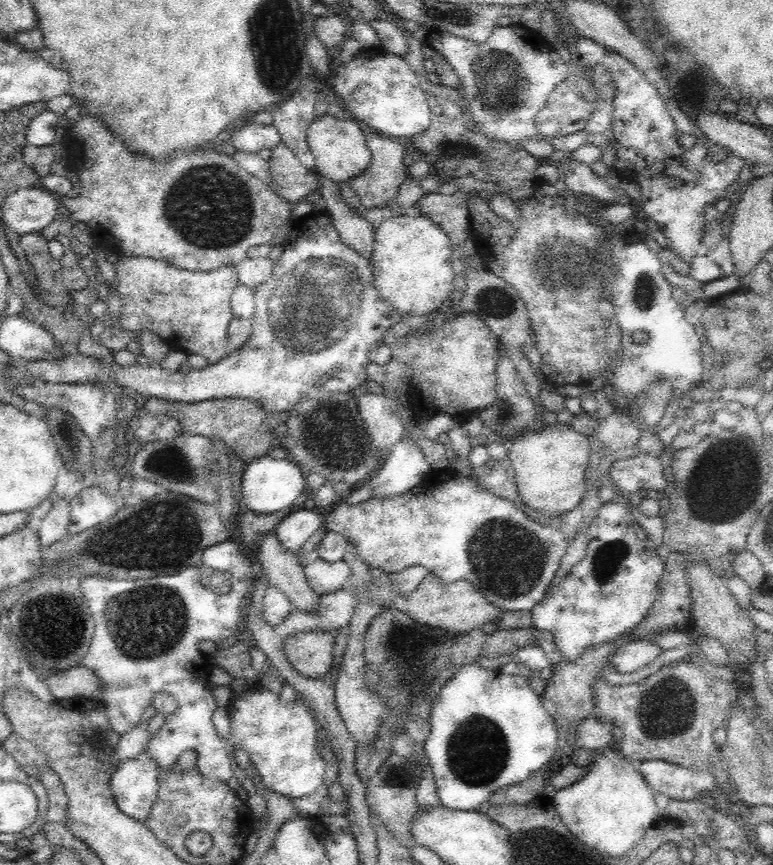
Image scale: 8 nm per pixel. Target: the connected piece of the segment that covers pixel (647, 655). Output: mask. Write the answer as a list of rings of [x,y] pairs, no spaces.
[[[630,640],[619,644],[615,654],[611,658],[609,668],[619,673],[634,672],[638,668],[654,662],[663,648],[660,648],[654,640]]]

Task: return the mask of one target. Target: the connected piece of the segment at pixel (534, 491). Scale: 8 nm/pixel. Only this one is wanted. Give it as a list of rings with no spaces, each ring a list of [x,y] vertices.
[[[557,422],[540,431],[530,431],[508,443],[509,460],[521,502],[526,509],[544,511],[550,517],[561,517],[575,509],[585,495],[586,470],[590,460],[588,434]]]

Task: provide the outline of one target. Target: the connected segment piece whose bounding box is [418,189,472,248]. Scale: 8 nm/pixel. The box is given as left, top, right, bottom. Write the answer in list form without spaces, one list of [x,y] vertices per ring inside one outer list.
[[[459,189],[450,195],[441,193],[427,193],[419,201],[420,213],[428,216],[440,225],[448,237],[453,248],[462,248],[466,238],[472,238],[470,232],[470,216],[468,198],[470,193]]]

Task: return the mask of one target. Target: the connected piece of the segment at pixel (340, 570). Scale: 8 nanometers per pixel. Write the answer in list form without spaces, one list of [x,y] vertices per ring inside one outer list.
[[[313,556],[312,561],[304,567],[308,586],[319,597],[340,590],[348,576],[353,576],[344,559],[329,563]]]

